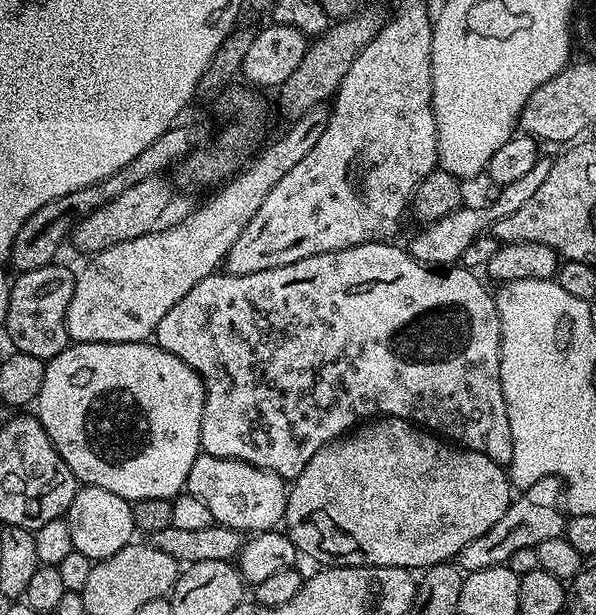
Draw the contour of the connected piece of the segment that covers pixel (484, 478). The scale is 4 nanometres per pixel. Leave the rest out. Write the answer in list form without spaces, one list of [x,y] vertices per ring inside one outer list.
[[[388,416],[366,421],[364,424],[358,425],[352,432],[319,448],[319,452],[315,452],[315,456],[311,456],[307,468],[303,468],[303,472],[299,472],[299,476],[292,479],[288,492],[289,499],[283,526],[289,539],[297,545],[298,551],[304,557],[306,554],[307,557],[314,558],[315,561],[321,562],[317,564],[325,568],[331,566],[402,566],[410,572],[421,572],[428,567],[438,566],[441,562],[456,559],[459,551],[467,548],[467,544],[471,544],[471,540],[479,540],[479,536],[483,536],[483,532],[487,532],[491,528],[495,528],[495,524],[499,524],[503,512],[507,512],[509,503],[515,497],[515,490],[510,483],[506,467],[479,452],[450,444],[438,435],[412,422]]]

